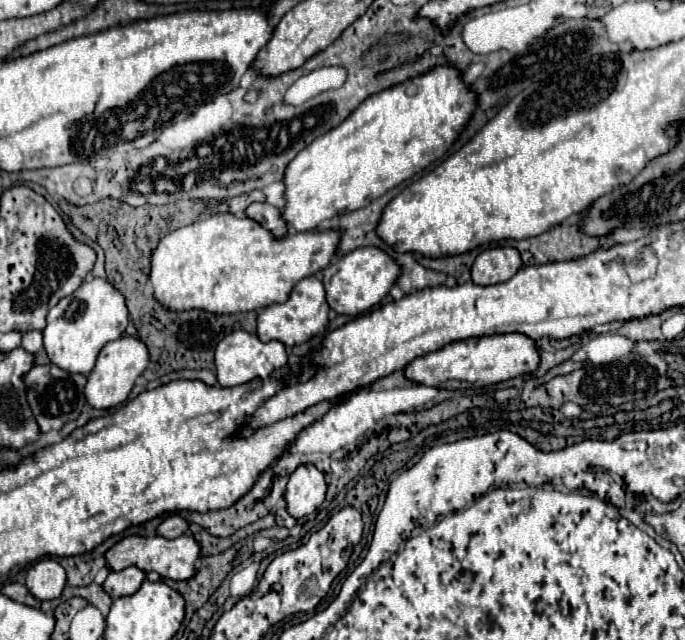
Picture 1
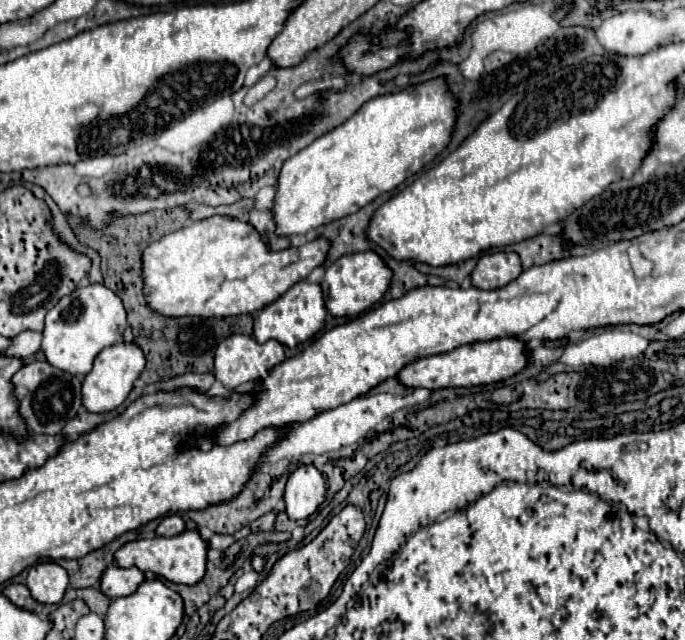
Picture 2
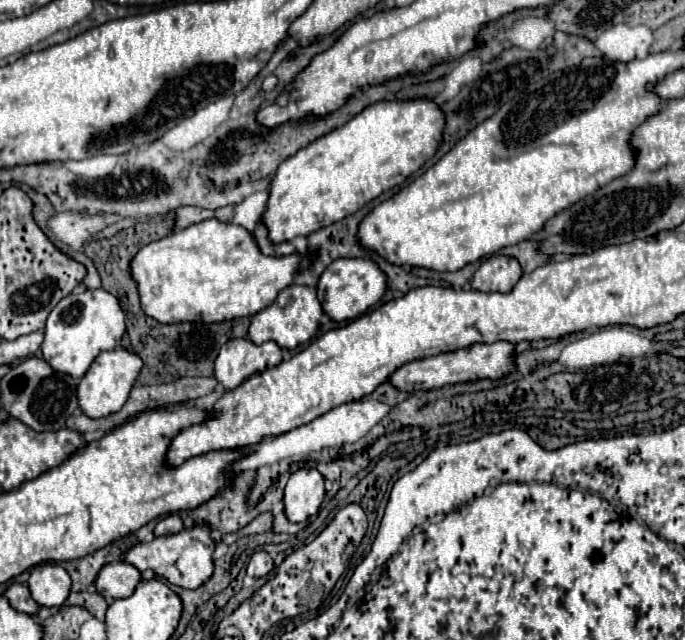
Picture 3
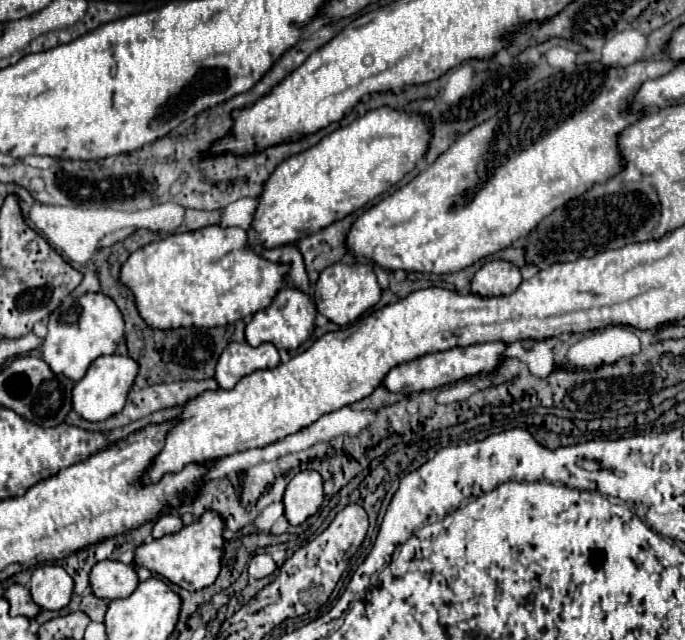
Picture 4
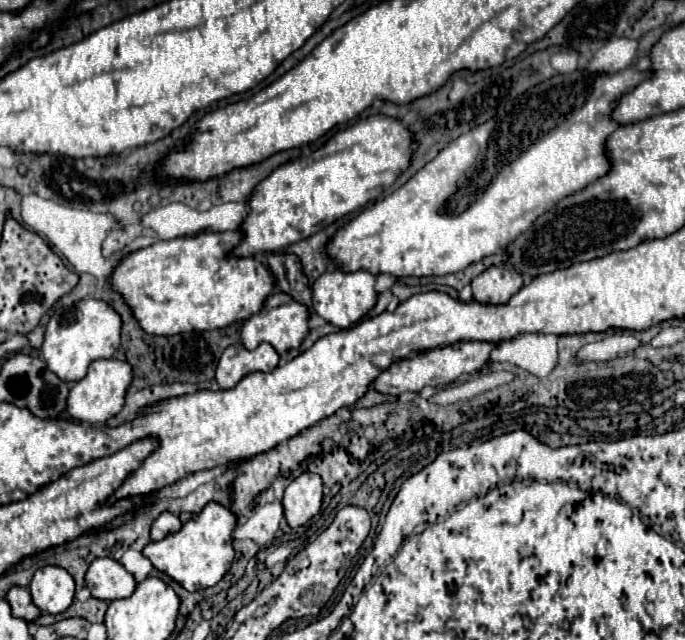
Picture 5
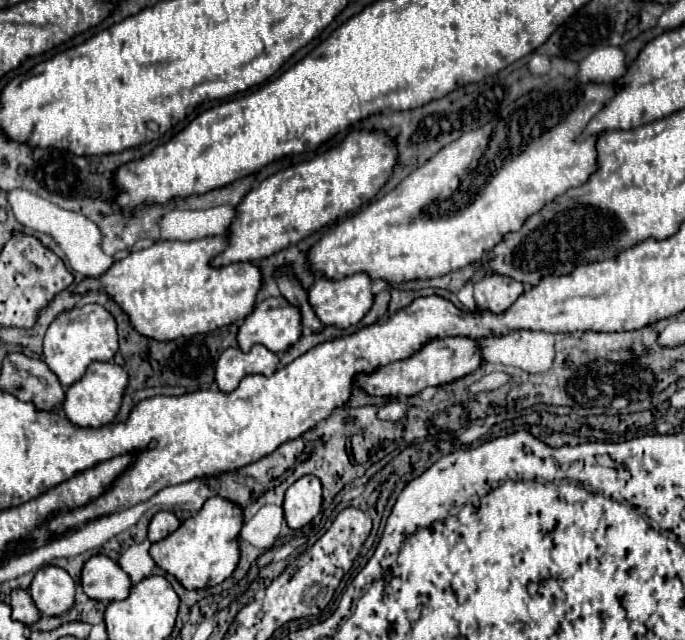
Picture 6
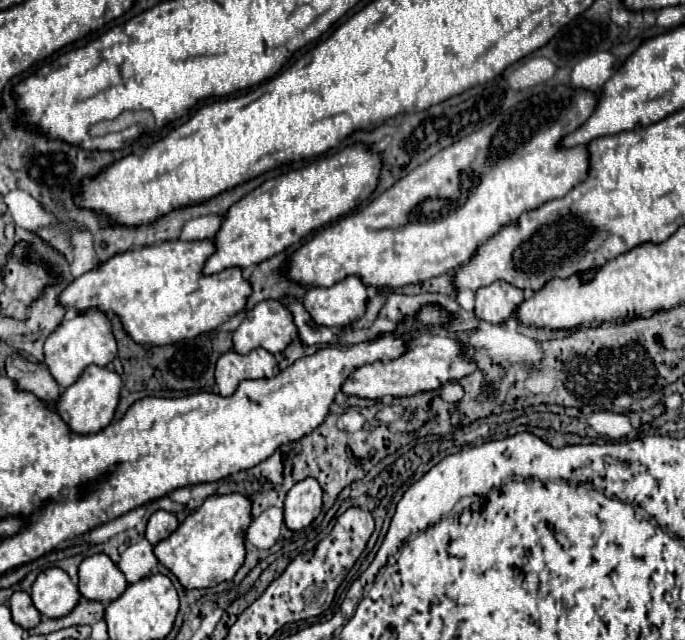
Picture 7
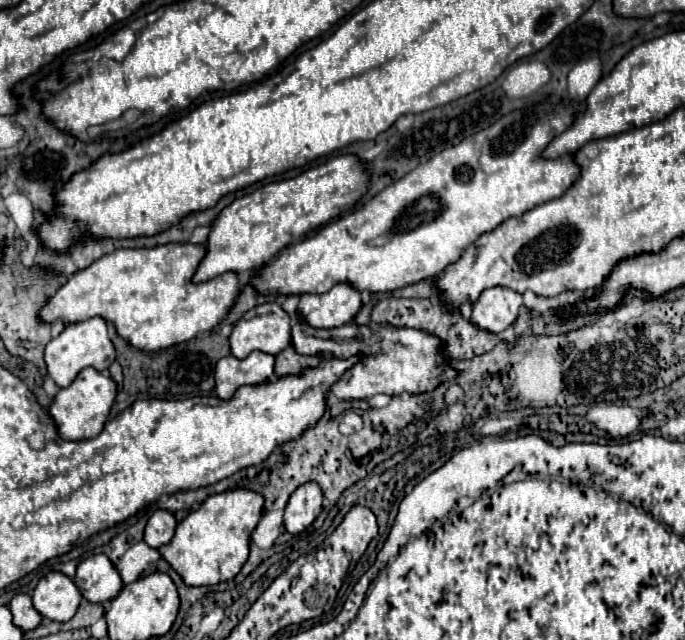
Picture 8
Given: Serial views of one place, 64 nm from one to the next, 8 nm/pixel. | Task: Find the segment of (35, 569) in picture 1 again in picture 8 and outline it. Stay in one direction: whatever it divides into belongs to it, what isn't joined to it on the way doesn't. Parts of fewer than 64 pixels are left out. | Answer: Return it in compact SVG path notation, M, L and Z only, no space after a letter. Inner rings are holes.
M48 572L42 576L32 592L34 608L56 622L70 620L78 606L80 606L82 594L76 588L76 584L62 572Z

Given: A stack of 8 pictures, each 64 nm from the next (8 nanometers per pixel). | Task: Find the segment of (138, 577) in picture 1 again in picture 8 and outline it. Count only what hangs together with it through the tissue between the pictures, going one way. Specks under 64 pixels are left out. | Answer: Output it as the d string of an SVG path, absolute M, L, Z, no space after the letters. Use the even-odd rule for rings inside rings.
M96 554L78 564L76 586L90 602L106 602L122 590L122 578L106 554Z

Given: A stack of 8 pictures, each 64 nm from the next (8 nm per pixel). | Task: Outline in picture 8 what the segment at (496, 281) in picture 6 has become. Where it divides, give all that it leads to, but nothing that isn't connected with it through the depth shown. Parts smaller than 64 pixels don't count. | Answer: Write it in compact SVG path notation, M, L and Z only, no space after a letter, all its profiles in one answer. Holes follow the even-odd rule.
M492 286L486 288L474 302L472 322L496 334L506 330L514 322L520 308L522 308L522 294L506 286Z

